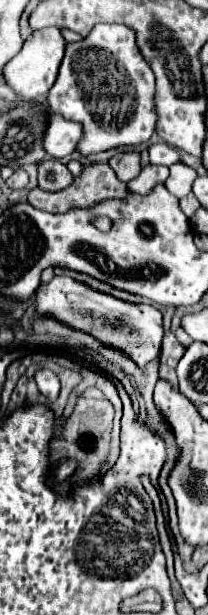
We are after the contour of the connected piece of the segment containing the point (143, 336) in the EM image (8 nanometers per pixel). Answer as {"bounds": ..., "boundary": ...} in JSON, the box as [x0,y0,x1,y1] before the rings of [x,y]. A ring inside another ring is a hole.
{"bounds":[35,276,163,366],"boundary":[[[55,276],[49,284],[41,284],[35,292],[35,304],[39,316],[53,316],[55,320],[87,332],[111,346],[127,352],[137,364],[145,366],[161,352],[163,318],[161,312],[147,304],[127,304],[113,296],[101,294],[69,276]]]}

